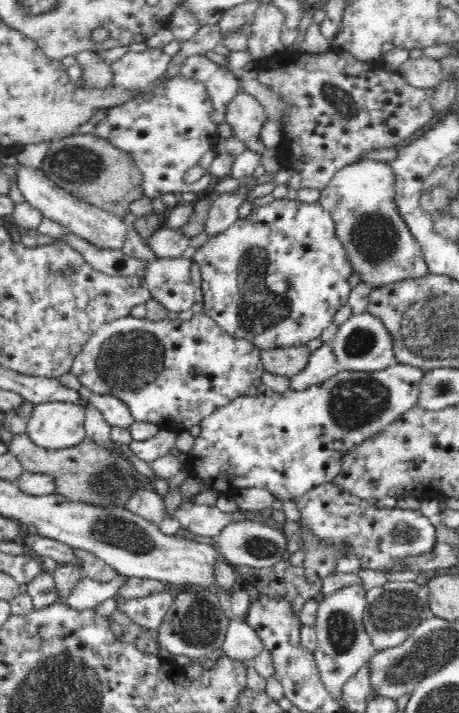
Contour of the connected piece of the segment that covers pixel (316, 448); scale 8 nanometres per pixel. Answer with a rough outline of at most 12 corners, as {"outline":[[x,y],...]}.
{"outline":[[424,369],[339,370],[200,422],[203,491],[300,498],[417,405]]}

